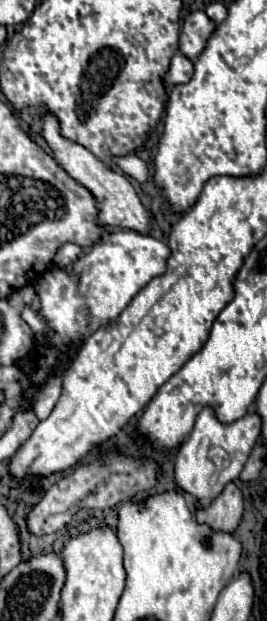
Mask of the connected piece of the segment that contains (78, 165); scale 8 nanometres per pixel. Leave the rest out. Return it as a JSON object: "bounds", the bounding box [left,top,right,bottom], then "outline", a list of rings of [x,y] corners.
{"bounds":[41,111,149,233],"outline":[[[45,111],[41,113],[41,137],[43,141],[47,143],[47,147],[51,149],[53,157],[57,159],[57,163],[75,179],[79,181],[81,185],[85,185],[97,199],[97,207],[99,207],[99,221],[105,225],[117,225],[117,227],[125,227],[125,229],[133,229],[137,233],[145,233],[149,231],[149,219],[147,219],[147,211],[143,209],[135,189],[131,187],[131,183],[111,171],[103,161],[99,161],[89,149],[85,149],[83,145],[75,143],[75,141],[69,141],[61,135],[61,129],[59,129],[59,121],[57,117],[51,113],[51,111]]]}

